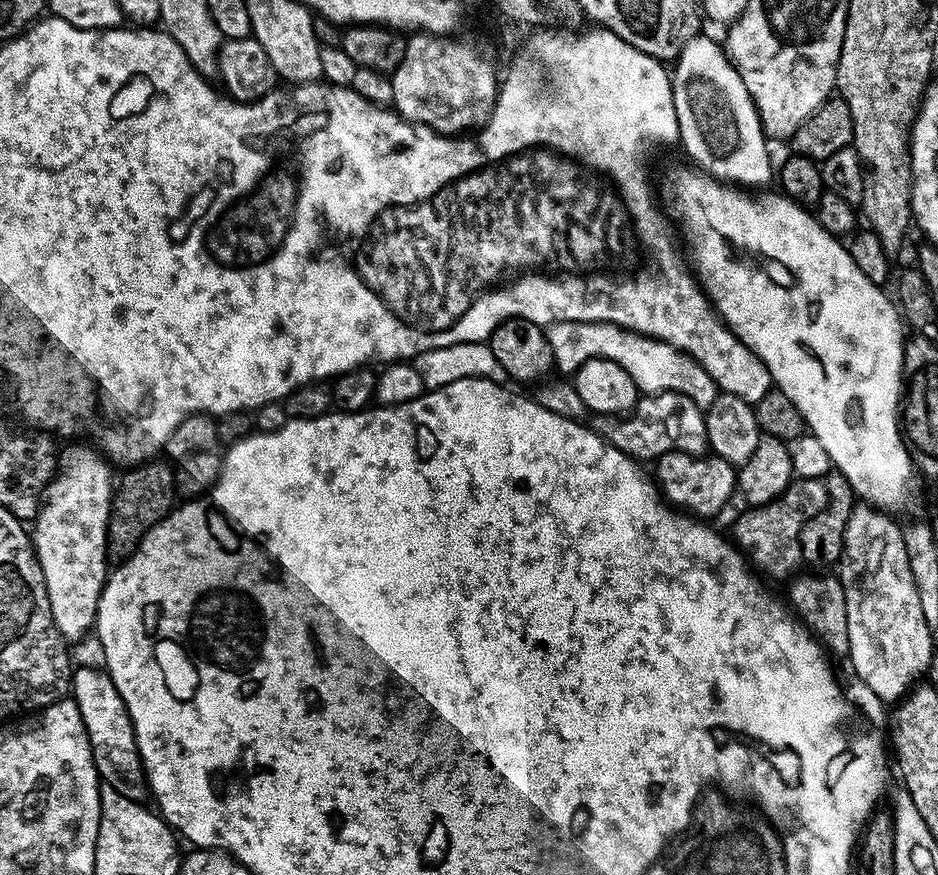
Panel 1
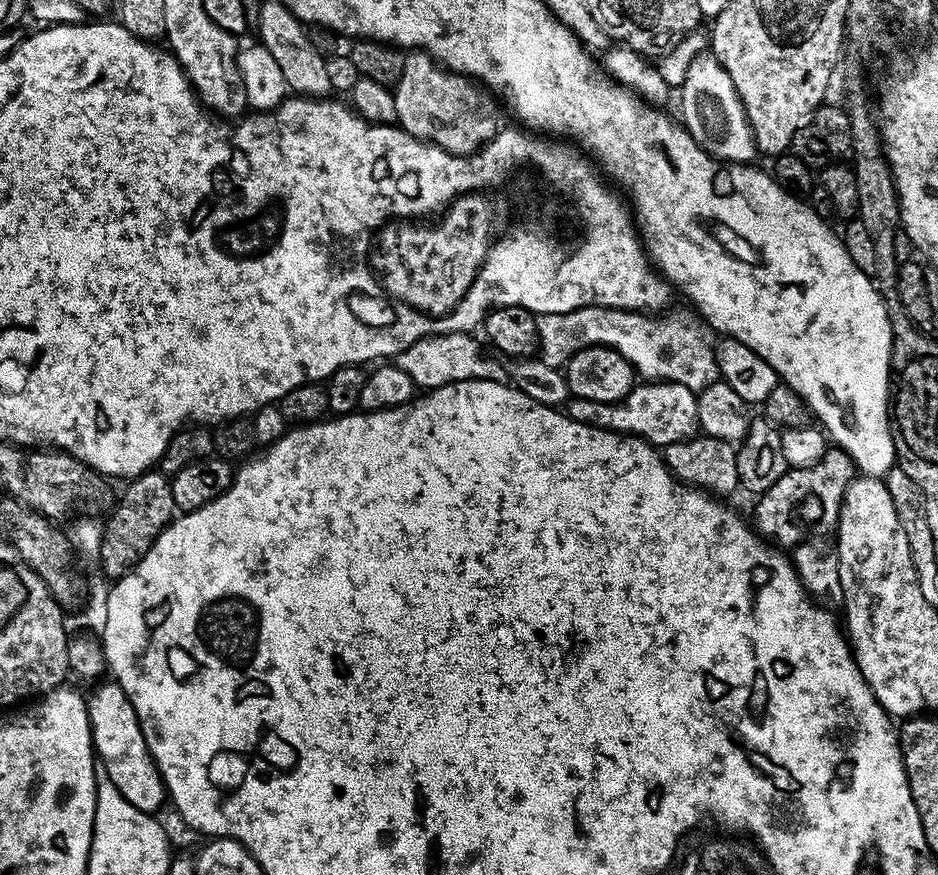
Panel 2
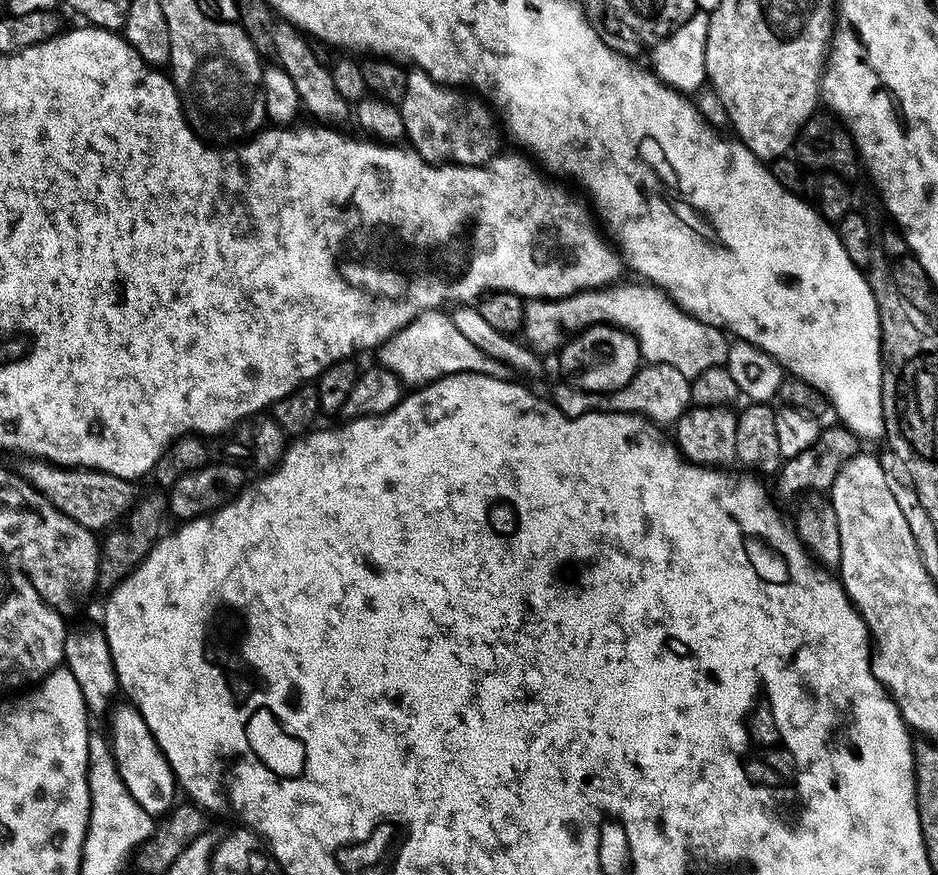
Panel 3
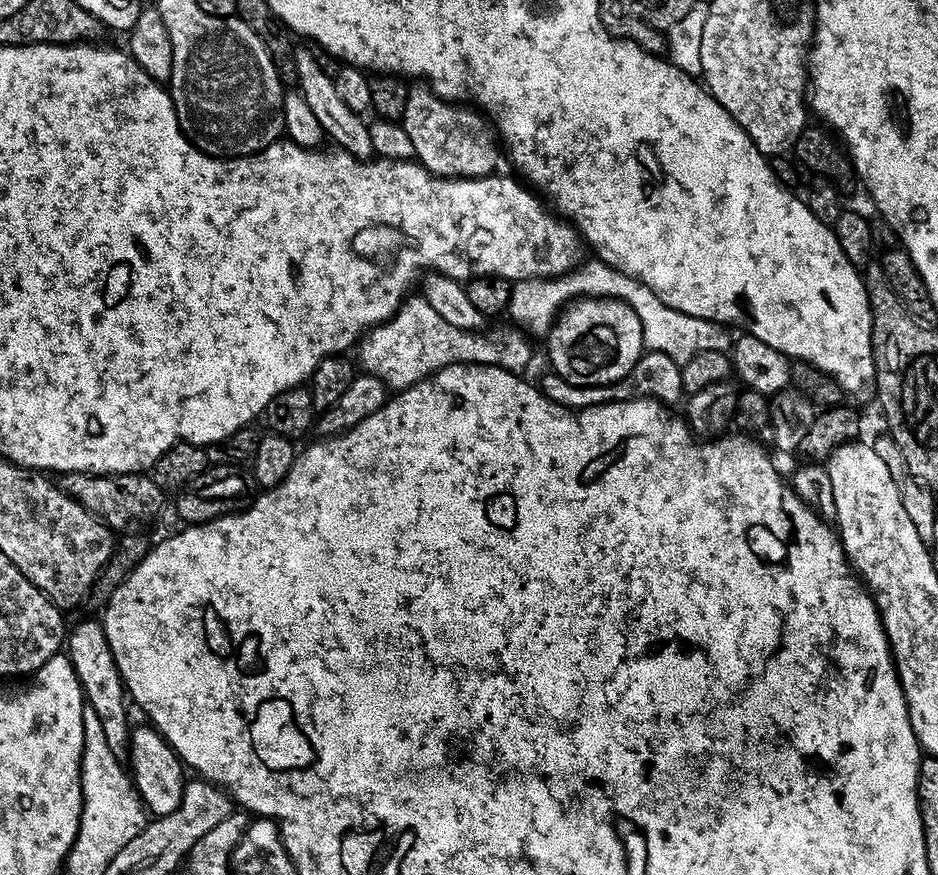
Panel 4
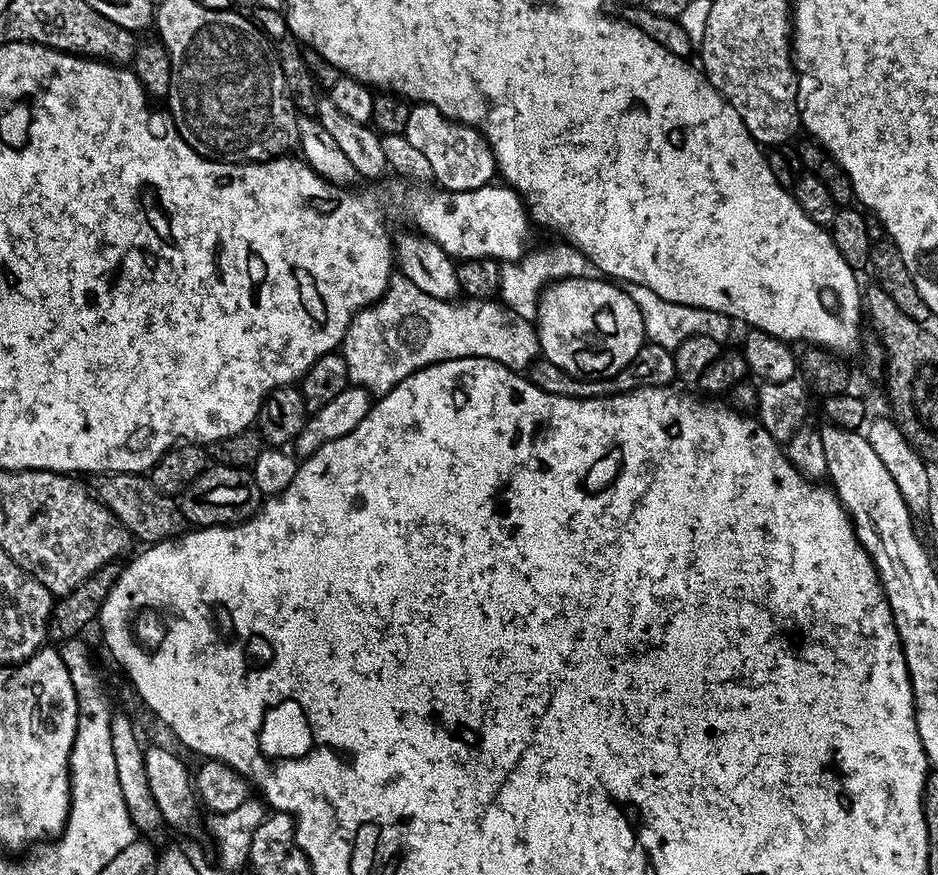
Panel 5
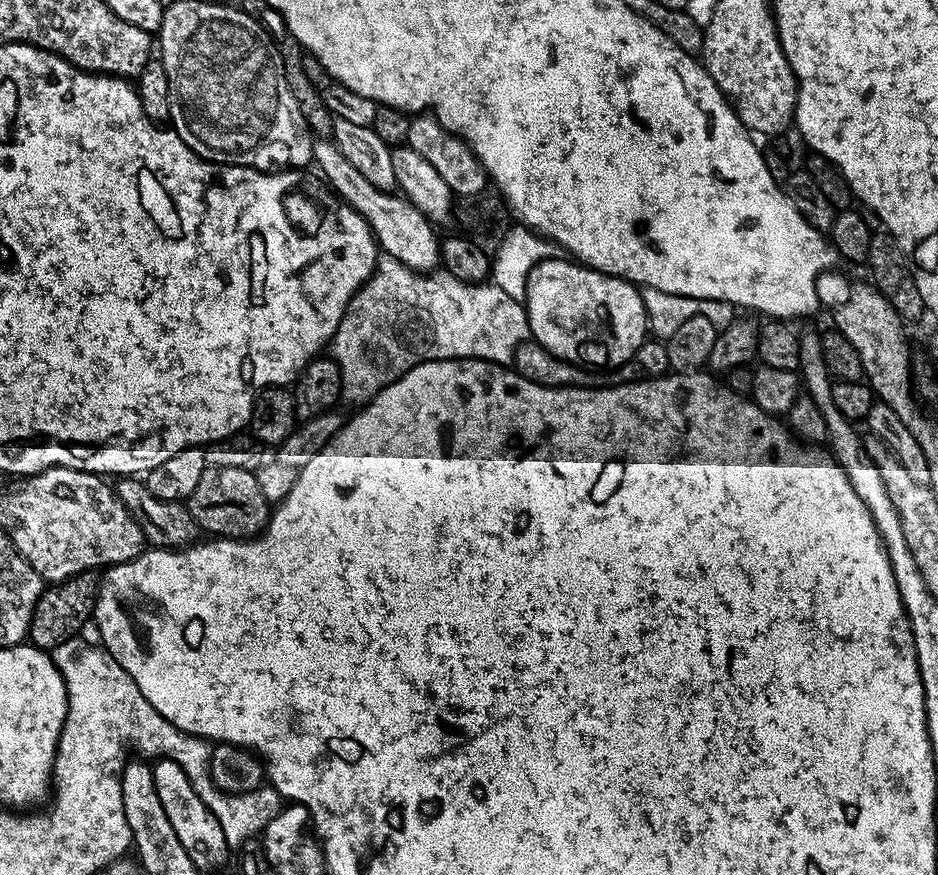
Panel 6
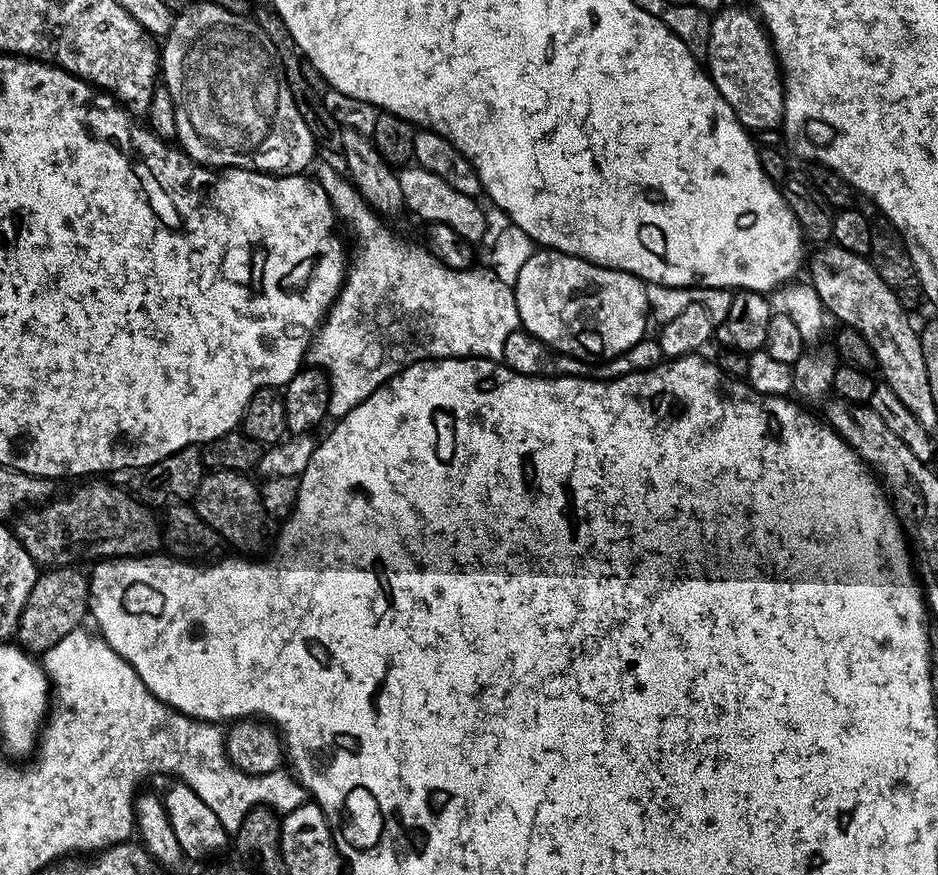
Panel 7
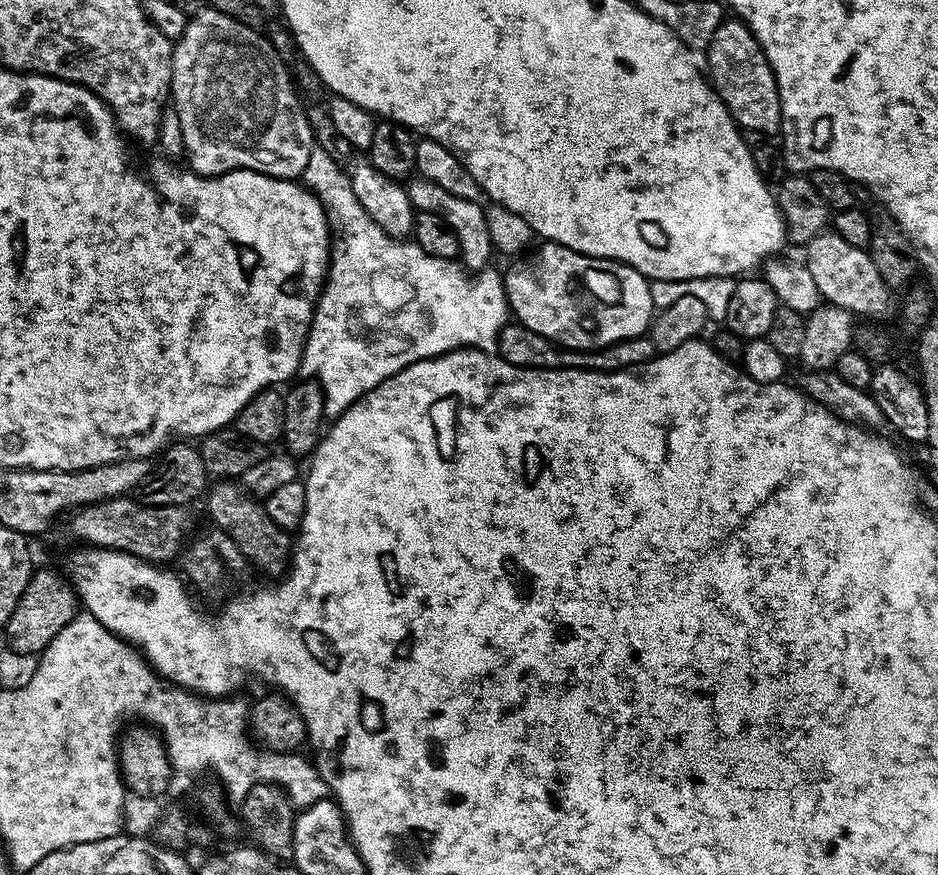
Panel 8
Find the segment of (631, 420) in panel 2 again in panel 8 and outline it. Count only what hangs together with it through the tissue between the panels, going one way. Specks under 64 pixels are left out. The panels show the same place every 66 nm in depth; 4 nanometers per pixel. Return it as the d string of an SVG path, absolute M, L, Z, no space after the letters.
M505 323L496 343L498 354L506 362L519 368L595 368L598 372L616 372L620 368L637 368L657 355L651 335L635 336L609 348L594 352L574 352L570 348L561 348L553 340L547 340L542 334L534 334L525 324Z

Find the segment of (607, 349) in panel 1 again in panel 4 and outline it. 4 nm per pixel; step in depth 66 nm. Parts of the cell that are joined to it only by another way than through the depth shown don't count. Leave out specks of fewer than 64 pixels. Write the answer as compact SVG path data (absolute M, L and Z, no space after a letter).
M595 258L581 263L575 270L563 276L515 281L515 283L512 284L512 293L508 299L506 312L507 315L512 315L513 322L517 324L513 325L515 325L521 333L527 334L532 338L535 338L535 336L544 338L547 337L548 331L552 329L553 324L556 322L556 317L560 315L562 309L573 303L577 298L611 298L613 300L622 300L625 304L629 304L634 310L634 314L638 314L638 322L642 322L645 349L654 352L665 352L667 356L674 358L678 362L694 358L694 354L702 354L706 350L728 352L734 343L733 333L729 331L725 325L717 324L716 321L707 320L706 318L694 318L690 314L682 314L681 312L669 311L667 313L668 332L666 329L660 328L660 312L662 313L660 299L658 299L644 284L640 284L634 278L630 278L626 274L614 270L608 264L604 264L601 260Z

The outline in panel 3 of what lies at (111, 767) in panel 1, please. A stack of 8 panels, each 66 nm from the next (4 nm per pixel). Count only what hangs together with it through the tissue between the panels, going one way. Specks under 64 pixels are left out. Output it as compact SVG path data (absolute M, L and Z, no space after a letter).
M117 703L110 712L110 718L112 718L110 743L114 762L118 766L118 774L138 806L146 810L146 813L153 818L163 817L172 812L178 800L176 798L176 792L178 796L176 775L172 772L170 762L162 754L158 742L154 742L154 734L150 734L150 726L146 726L135 704L123 703Z

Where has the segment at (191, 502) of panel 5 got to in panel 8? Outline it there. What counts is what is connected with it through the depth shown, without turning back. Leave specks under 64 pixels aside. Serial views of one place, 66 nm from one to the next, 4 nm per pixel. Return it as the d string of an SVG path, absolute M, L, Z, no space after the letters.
M230 480L213 483L207 491L205 502L211 518L209 521L231 538L238 550L247 558L249 565L272 576L270 578L280 578L287 573L291 559L291 535L287 529L271 521L263 503L254 499L241 485Z

